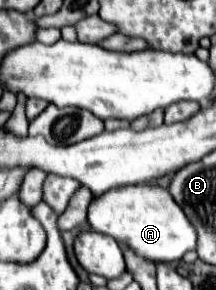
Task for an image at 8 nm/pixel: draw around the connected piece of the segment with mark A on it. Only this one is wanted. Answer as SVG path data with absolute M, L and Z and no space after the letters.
M159 184L121 186L95 196L89 204L87 220L95 232L115 238L121 248L129 248L147 260L181 260L181 256L195 250L197 244L197 234L191 222L187 222L187 216L179 210L179 204L171 198L169 190Z

